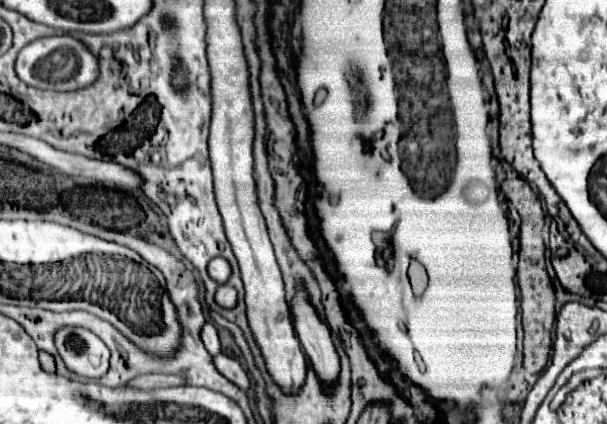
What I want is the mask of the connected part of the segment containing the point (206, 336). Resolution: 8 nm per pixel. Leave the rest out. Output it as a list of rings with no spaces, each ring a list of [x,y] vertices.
[[[205,322],[203,324],[203,330],[201,330],[201,338],[203,338],[203,346],[207,346],[207,352],[211,356],[219,354],[221,352],[221,344],[219,344],[219,336],[217,336],[217,330],[211,322]]]

